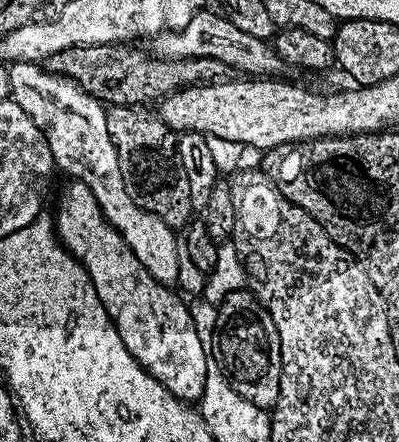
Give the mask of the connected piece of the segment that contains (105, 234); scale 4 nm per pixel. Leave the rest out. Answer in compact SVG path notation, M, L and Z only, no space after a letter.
M71 181L71 184L64 189L63 196L59 199L59 208L56 209L55 215L53 214L53 226L61 246L66 251L70 251L71 256L89 273L91 284L101 305L113 321L121 341L125 341L125 349L129 349L131 356L178 399L197 401L201 398L205 389L209 351L203 346L201 337L197 337L190 306L186 302L183 304L171 292L174 290L168 284L158 283L143 268L141 261L137 261L133 249L129 249L129 245L125 245L121 233L117 233L115 226L108 223L101 213L101 205L97 205L97 197L93 197L93 193L87 185Z

